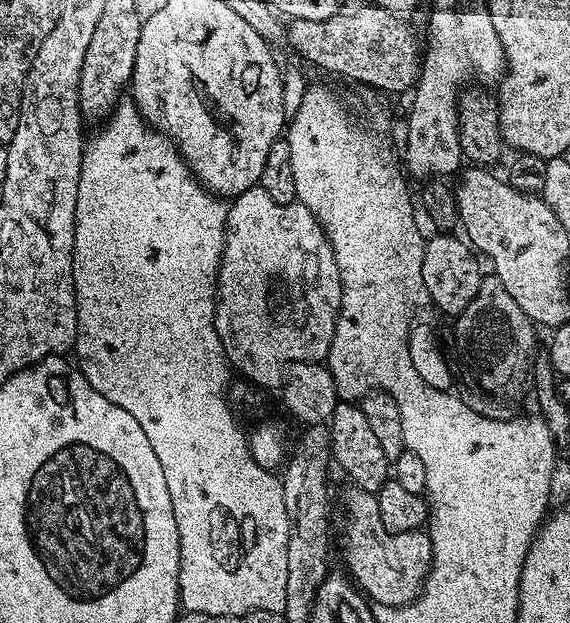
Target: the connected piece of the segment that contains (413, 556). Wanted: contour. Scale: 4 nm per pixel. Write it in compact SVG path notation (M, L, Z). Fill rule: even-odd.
M349 487L341 505L345 508L341 545L345 548L344 568L348 576L373 605L411 604L420 595L429 566L433 563L433 544L428 532L421 529L402 533L387 531L383 519L379 519L376 493Z

